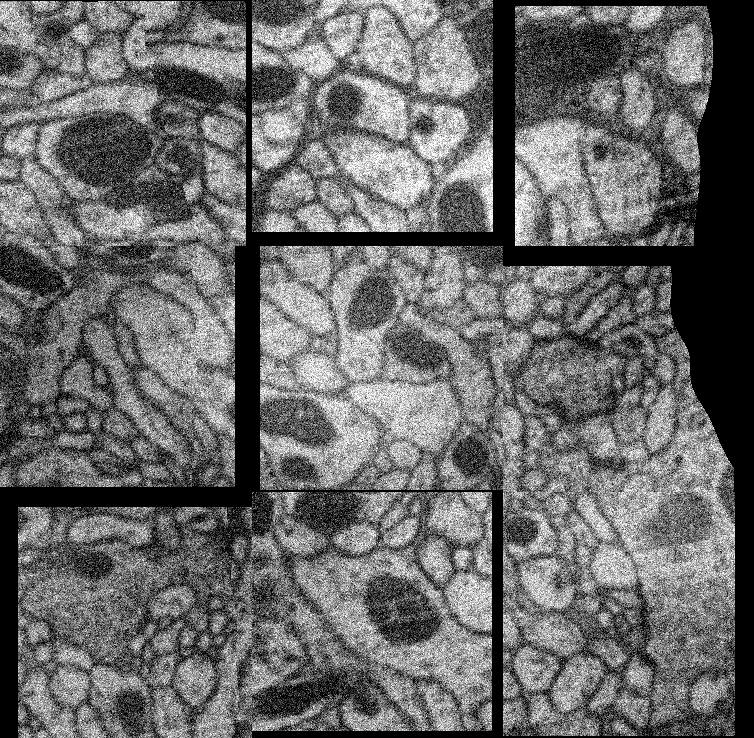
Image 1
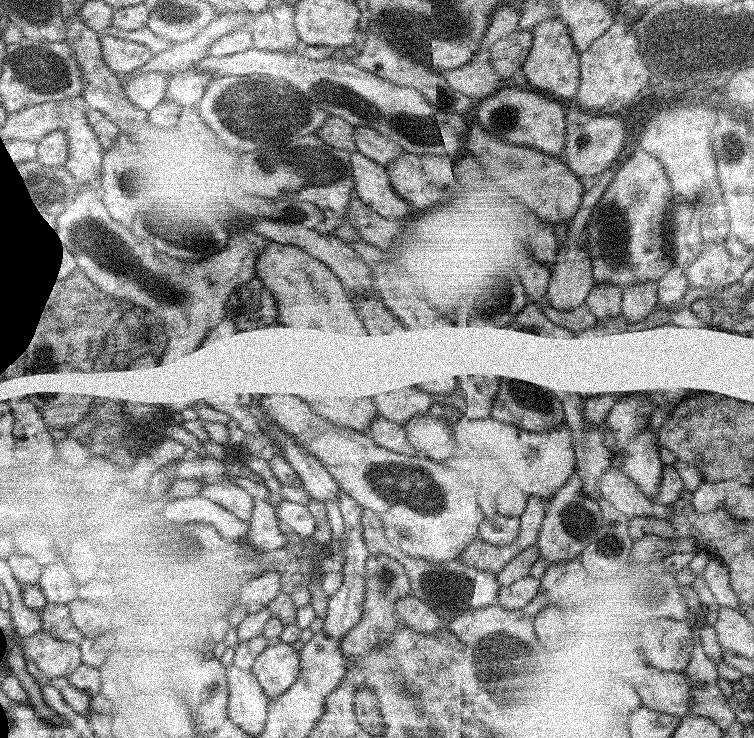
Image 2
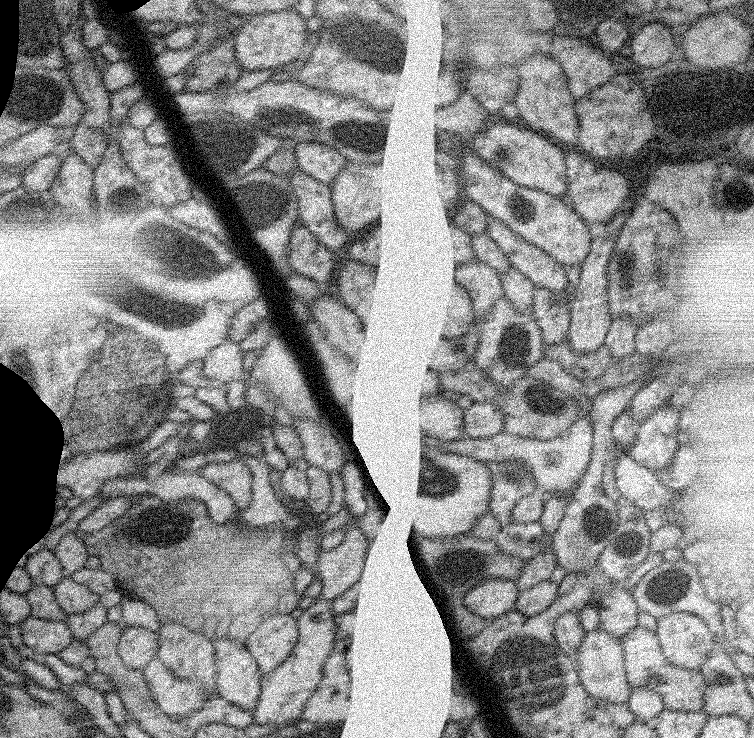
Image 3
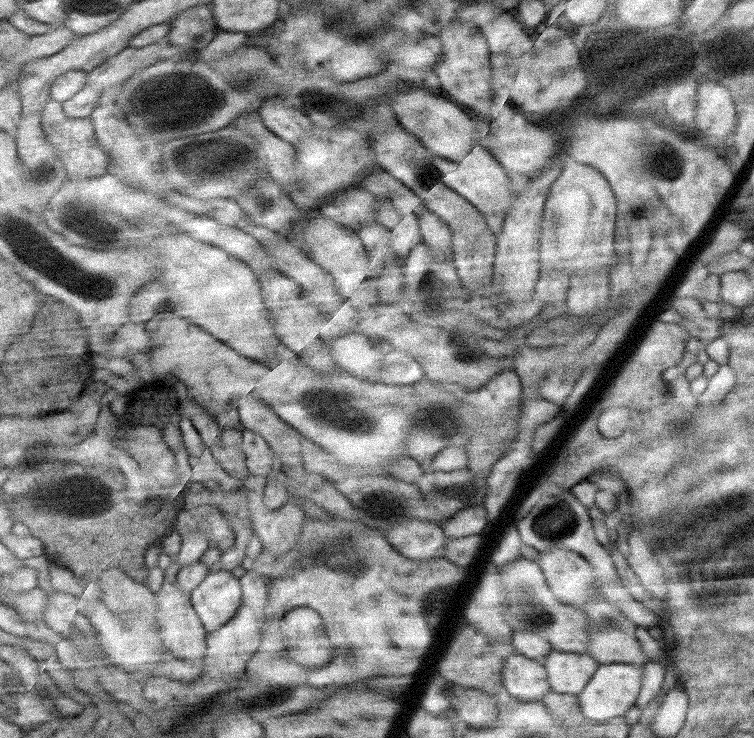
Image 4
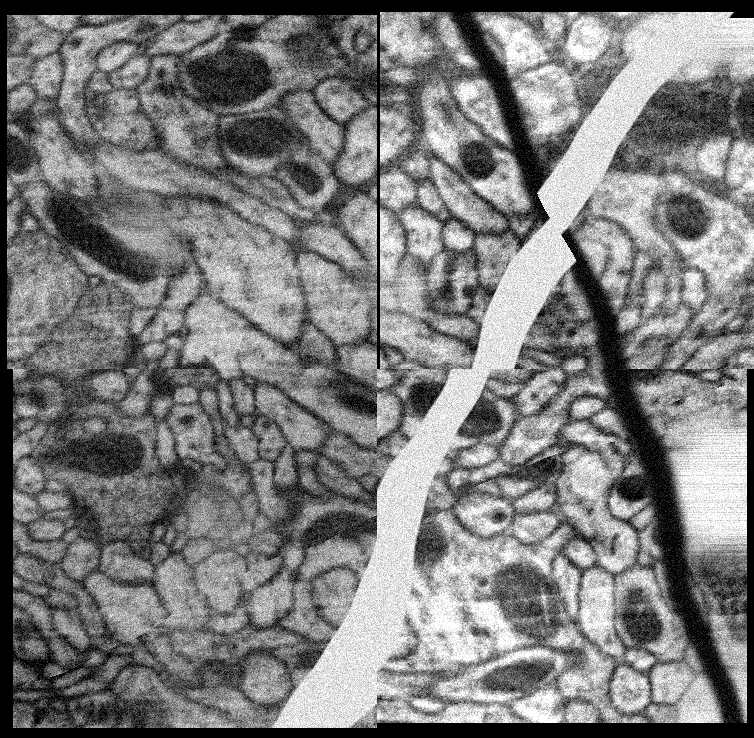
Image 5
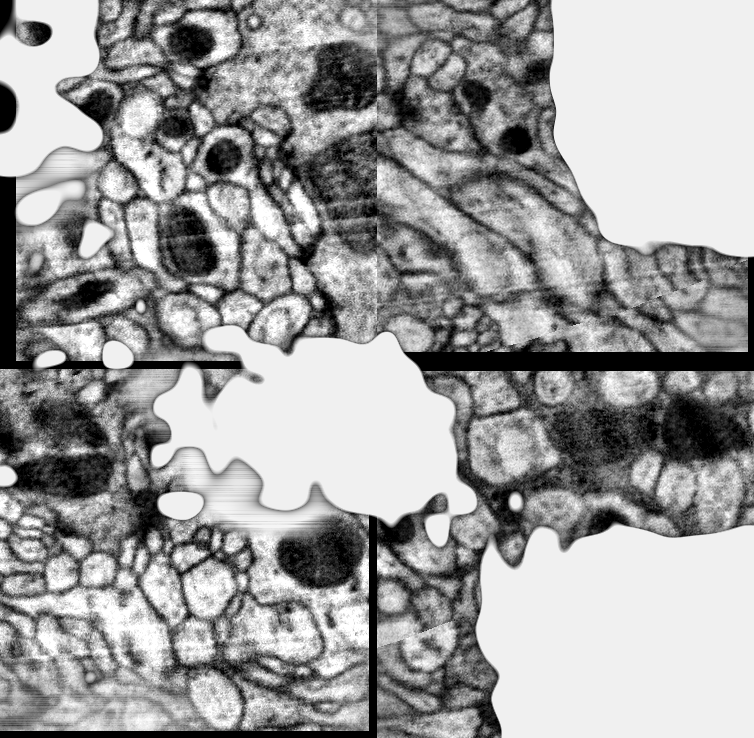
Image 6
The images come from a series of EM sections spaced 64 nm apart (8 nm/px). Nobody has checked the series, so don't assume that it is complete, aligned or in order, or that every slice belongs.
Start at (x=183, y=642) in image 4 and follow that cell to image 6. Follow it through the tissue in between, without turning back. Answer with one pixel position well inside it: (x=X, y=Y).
(x=163, y=585)

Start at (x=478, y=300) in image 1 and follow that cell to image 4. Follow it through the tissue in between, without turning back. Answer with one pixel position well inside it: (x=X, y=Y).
(x=551, y=292)

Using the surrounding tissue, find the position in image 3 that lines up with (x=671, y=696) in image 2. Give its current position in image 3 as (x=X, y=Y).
(x=695, y=694)

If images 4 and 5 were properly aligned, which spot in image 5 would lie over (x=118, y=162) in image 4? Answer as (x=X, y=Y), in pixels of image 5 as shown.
(x=163, y=138)

